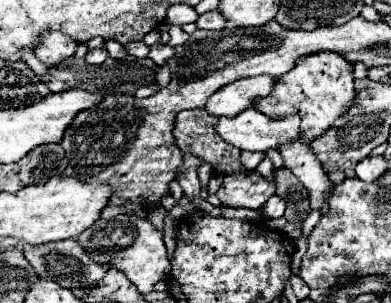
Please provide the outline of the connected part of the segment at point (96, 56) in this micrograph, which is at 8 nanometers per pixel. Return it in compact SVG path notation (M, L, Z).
M106 48L88 50L88 54L86 54L86 62L88 62L88 64L94 64L94 66L100 66L100 64L102 64L106 58L108 58L108 52L106 52Z

